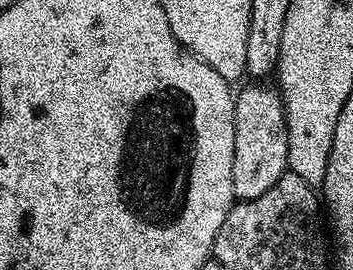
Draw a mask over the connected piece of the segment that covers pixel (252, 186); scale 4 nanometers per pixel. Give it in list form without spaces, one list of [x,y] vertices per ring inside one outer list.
[[[253,81],[250,87],[245,87],[242,91],[238,90],[235,95],[235,161],[231,165],[231,185],[233,186],[234,196],[238,200],[254,199],[263,197],[275,181],[285,174],[289,158],[287,157],[287,121],[285,120],[285,106],[281,100],[280,90],[276,86],[270,85],[265,81]]]

